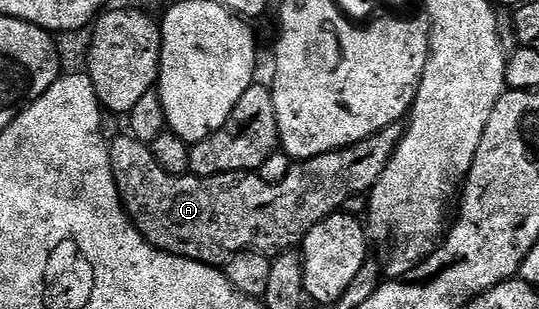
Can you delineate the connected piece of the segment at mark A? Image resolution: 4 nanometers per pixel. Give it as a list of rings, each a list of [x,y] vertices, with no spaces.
[[[399,124],[386,126],[384,130],[378,130],[373,136],[351,146],[300,161],[292,165],[285,180],[280,182],[266,182],[255,172],[218,174],[208,178],[198,178],[190,172],[170,174],[161,168],[161,164],[157,164],[148,143],[139,142],[127,132],[120,138],[110,139],[109,149],[115,183],[119,185],[123,204],[147,241],[167,254],[176,254],[219,268],[228,258],[243,250],[256,250],[268,256],[294,251],[302,243],[303,237],[317,224],[321,224],[321,220],[342,211],[349,196],[367,194],[374,188],[381,172],[385,172],[385,164],[389,164],[393,152],[403,139],[403,131],[404,127]]]

